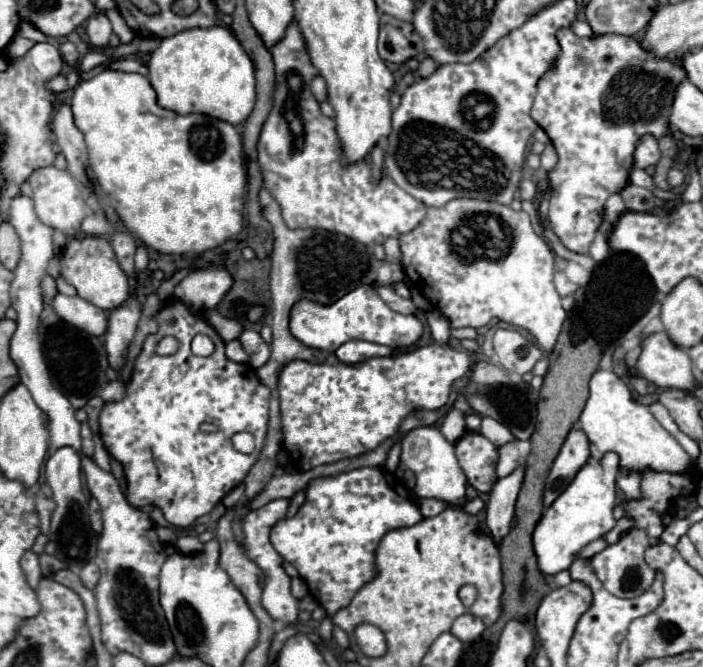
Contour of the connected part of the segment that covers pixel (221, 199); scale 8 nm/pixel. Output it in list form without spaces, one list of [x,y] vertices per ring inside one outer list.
[[[103,70],[79,82],[71,108],[75,124],[85,136],[89,168],[97,184],[109,196],[125,226],[146,247],[163,254],[201,254],[241,232],[247,172],[241,136],[233,124],[205,114],[179,116],[165,110],[157,104],[157,94],[145,76],[123,70]]]

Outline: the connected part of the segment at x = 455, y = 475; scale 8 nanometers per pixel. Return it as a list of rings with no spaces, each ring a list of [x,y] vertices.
[[[429,426],[429,428],[415,428],[409,434],[405,434],[403,438],[403,452],[401,452],[401,466],[409,468],[415,472],[417,476],[417,484],[415,484],[415,494],[419,498],[437,498],[443,504],[447,504],[449,508],[457,508],[463,510],[463,506],[469,502],[467,498],[467,478],[455,458],[455,450],[453,444],[449,444],[441,430],[437,426]]]

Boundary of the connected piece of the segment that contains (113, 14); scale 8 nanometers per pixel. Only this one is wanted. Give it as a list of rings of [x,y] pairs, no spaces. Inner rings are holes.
[[[117,8],[105,11],[112,25],[113,32],[119,37],[122,44],[129,43],[135,37],[135,33],[126,24]]]

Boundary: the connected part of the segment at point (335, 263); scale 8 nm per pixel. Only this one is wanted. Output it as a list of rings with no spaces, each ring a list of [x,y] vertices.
[[[261,190],[259,204],[263,218],[273,228],[273,252],[271,252],[271,328],[273,328],[273,342],[271,342],[271,358],[265,366],[257,370],[259,380],[271,390],[271,418],[269,418],[269,430],[265,438],[265,446],[261,450],[259,460],[249,470],[249,474],[243,480],[245,496],[251,500],[257,492],[263,490],[267,480],[271,478],[273,468],[277,466],[275,456],[281,448],[281,422],[279,422],[279,400],[277,400],[277,376],[281,368],[291,360],[307,360],[307,362],[323,362],[327,354],[317,348],[303,346],[291,332],[289,332],[289,318],[295,302],[311,300],[319,304],[331,304],[343,298],[343,294],[349,294],[351,290],[363,286],[363,284],[375,284],[377,282],[377,270],[383,266],[381,260],[373,258],[373,250],[345,238],[343,234],[331,234],[331,232],[317,232],[317,230],[291,230],[281,216],[279,204],[273,200],[269,190]]]

